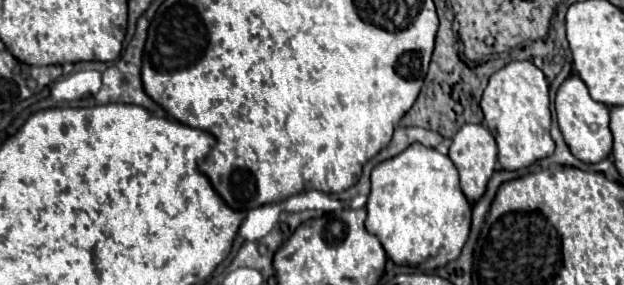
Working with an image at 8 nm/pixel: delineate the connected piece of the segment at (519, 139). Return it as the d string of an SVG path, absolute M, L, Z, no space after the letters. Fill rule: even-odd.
M510 62L494 72L482 94L480 108L484 122L498 144L498 162L504 170L520 170L554 152L550 135L552 116L548 82L544 72L532 62Z

